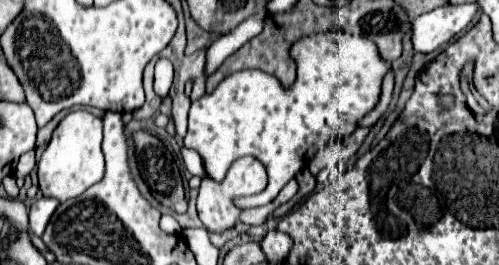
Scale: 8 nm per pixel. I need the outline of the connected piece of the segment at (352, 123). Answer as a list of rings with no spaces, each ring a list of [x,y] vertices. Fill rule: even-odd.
[[[330,31],[324,35],[304,37],[292,47],[292,57],[298,65],[298,75],[292,87],[282,87],[282,83],[258,69],[246,69],[228,75],[216,91],[210,95],[202,95],[198,101],[192,103],[188,115],[188,133],[184,137],[184,147],[190,147],[200,153],[204,161],[206,175],[214,181],[222,181],[232,161],[244,155],[252,155],[260,159],[268,171],[268,187],[260,193],[250,197],[240,197],[234,200],[234,205],[240,209],[248,209],[268,205],[280,189],[296,177],[296,173],[306,167],[310,161],[332,137],[346,139],[356,127],[358,121],[378,103],[380,83],[384,73],[388,71],[388,63],[384,63],[376,51],[376,45],[370,39],[354,37],[342,31]]]

